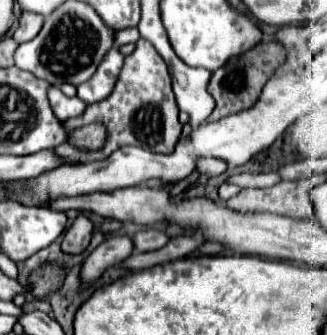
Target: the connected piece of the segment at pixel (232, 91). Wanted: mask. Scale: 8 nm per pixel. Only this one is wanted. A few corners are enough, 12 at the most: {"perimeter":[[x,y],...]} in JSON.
{"perimeter":[[277,41],[213,71],[209,123],[255,105],[285,61]]}

